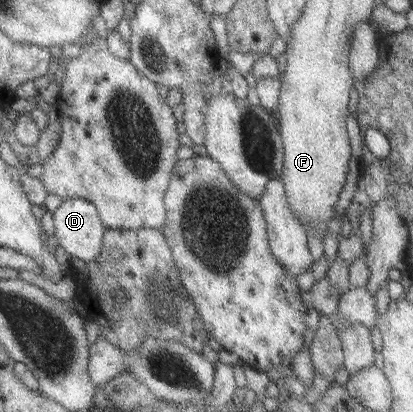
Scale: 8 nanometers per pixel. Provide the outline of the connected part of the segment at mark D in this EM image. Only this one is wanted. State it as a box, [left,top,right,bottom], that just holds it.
[53,198,106,262]

